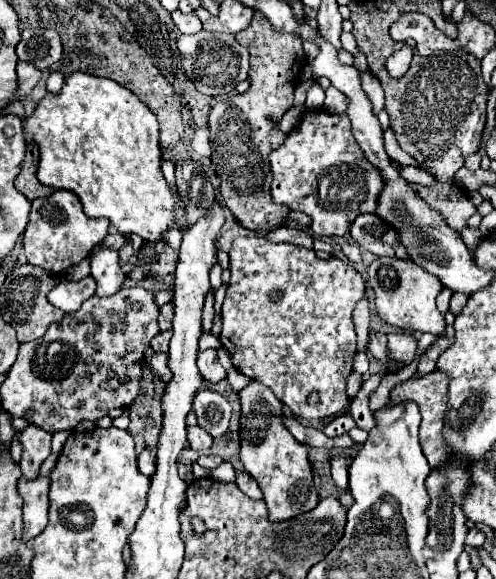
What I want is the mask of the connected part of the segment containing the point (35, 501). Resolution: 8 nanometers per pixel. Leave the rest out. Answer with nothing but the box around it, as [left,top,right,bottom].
[17,477,49,543]

